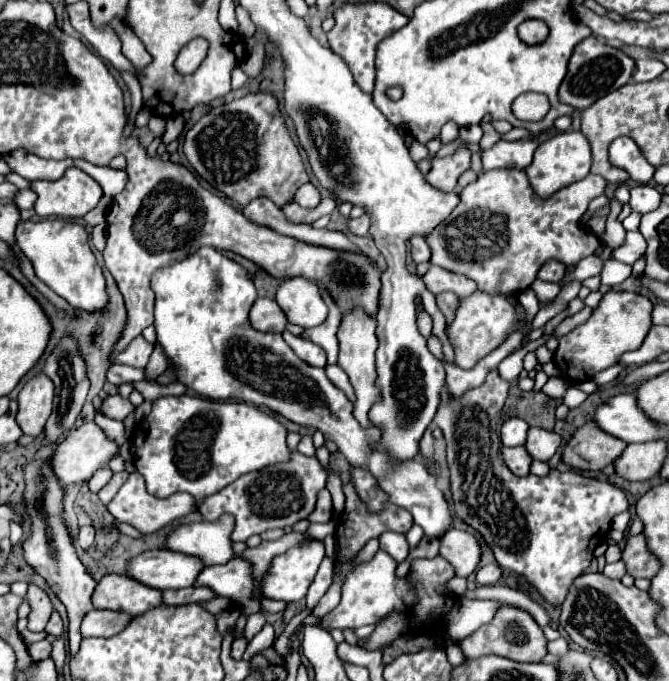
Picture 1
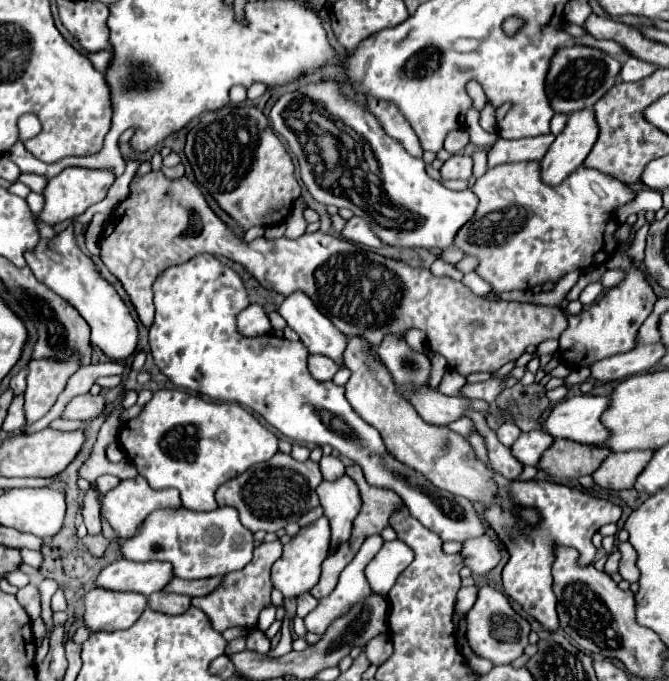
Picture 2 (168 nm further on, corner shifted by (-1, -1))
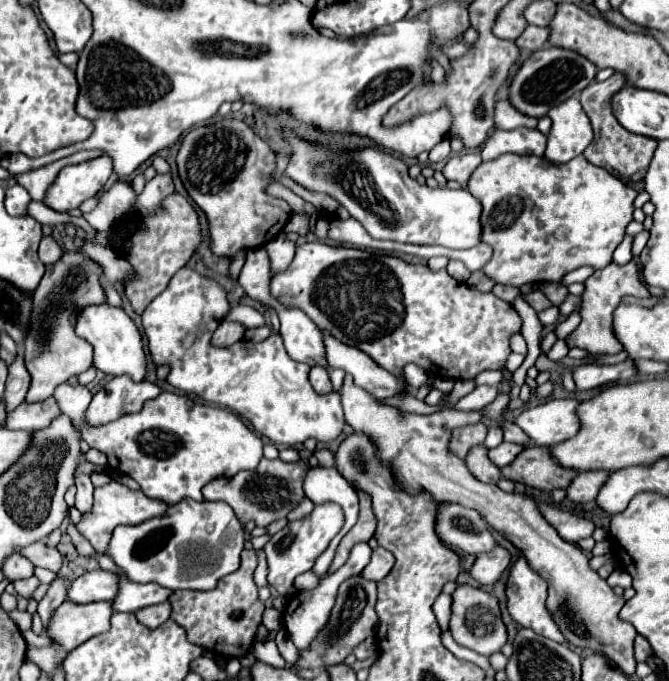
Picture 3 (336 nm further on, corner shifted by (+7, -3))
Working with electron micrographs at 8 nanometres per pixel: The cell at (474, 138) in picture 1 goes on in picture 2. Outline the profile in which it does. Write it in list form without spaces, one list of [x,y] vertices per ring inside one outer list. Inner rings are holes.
[[[487,104],[481,112],[481,126],[487,130],[487,132],[497,132],[497,126],[495,126],[495,108],[491,104]]]

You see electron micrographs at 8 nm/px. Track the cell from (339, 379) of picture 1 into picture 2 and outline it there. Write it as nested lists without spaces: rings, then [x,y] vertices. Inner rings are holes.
[[[301,290],[289,294],[289,296],[283,300],[283,304],[279,306],[279,314],[287,320],[289,328],[293,328],[293,330],[299,334],[301,342],[307,346],[307,350],[309,350],[311,354],[325,354],[325,356],[329,356],[329,358],[339,366],[337,374],[333,376],[333,382],[335,382],[337,386],[345,386],[347,380],[349,380],[349,376],[351,376],[351,372],[343,366],[343,350],[345,350],[345,346],[347,346],[345,334],[341,334],[341,332],[333,326],[333,322],[331,322],[325,314],[321,314],[319,308],[313,304],[313,300],[311,300],[305,292],[301,292]]]

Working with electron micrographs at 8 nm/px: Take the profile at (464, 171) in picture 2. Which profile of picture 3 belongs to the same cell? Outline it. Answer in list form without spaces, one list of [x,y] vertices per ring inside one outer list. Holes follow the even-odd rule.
[[[471,152],[471,154],[461,154],[461,156],[451,156],[447,160],[447,164],[443,166],[443,174],[447,180],[455,180],[461,184],[461,188],[467,186],[471,174],[475,172],[475,168],[481,164],[481,154]]]

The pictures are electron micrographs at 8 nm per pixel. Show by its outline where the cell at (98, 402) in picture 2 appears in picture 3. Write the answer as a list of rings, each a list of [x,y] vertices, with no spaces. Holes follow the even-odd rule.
[[[47,398],[41,402],[23,402],[13,412],[7,412],[5,428],[27,430],[27,432],[41,430],[41,428],[49,426],[49,422],[57,414],[61,414],[61,410],[57,408],[55,398]]]

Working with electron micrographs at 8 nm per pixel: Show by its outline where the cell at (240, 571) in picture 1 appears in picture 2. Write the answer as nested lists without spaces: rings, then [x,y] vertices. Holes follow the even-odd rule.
[[[213,576],[213,578],[205,578],[205,580],[181,580],[175,578],[169,582],[169,586],[165,588],[167,592],[179,592],[179,594],[189,594],[189,596],[207,596],[213,590],[219,588],[223,576]]]

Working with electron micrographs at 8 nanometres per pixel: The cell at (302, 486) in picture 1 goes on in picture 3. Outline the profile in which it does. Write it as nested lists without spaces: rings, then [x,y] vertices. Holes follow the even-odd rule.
[[[261,458],[255,470],[247,470],[247,472],[243,470],[231,478],[217,478],[209,482],[203,490],[203,496],[205,500],[227,502],[241,522],[253,520],[257,526],[267,526],[273,520],[285,518],[305,498],[303,494],[305,472],[307,472],[307,464],[301,460],[289,464],[279,458],[277,460]]]

